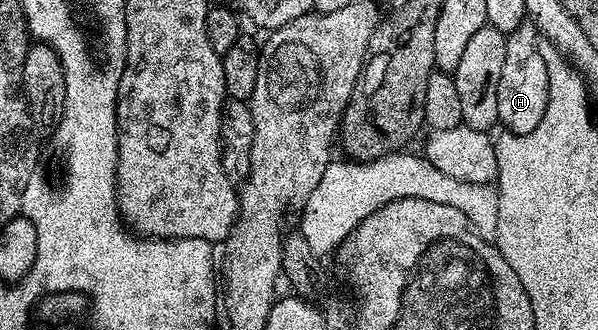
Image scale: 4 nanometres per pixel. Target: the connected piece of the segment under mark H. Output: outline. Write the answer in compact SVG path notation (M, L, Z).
M529 20L518 26L506 36L506 59L502 66L502 79L498 82L498 122L507 132L526 135L526 131L534 131L538 123L542 123L542 115L546 115L546 103L550 99L550 75L546 75L546 63L542 55L538 55L538 47L542 38L535 25Z

